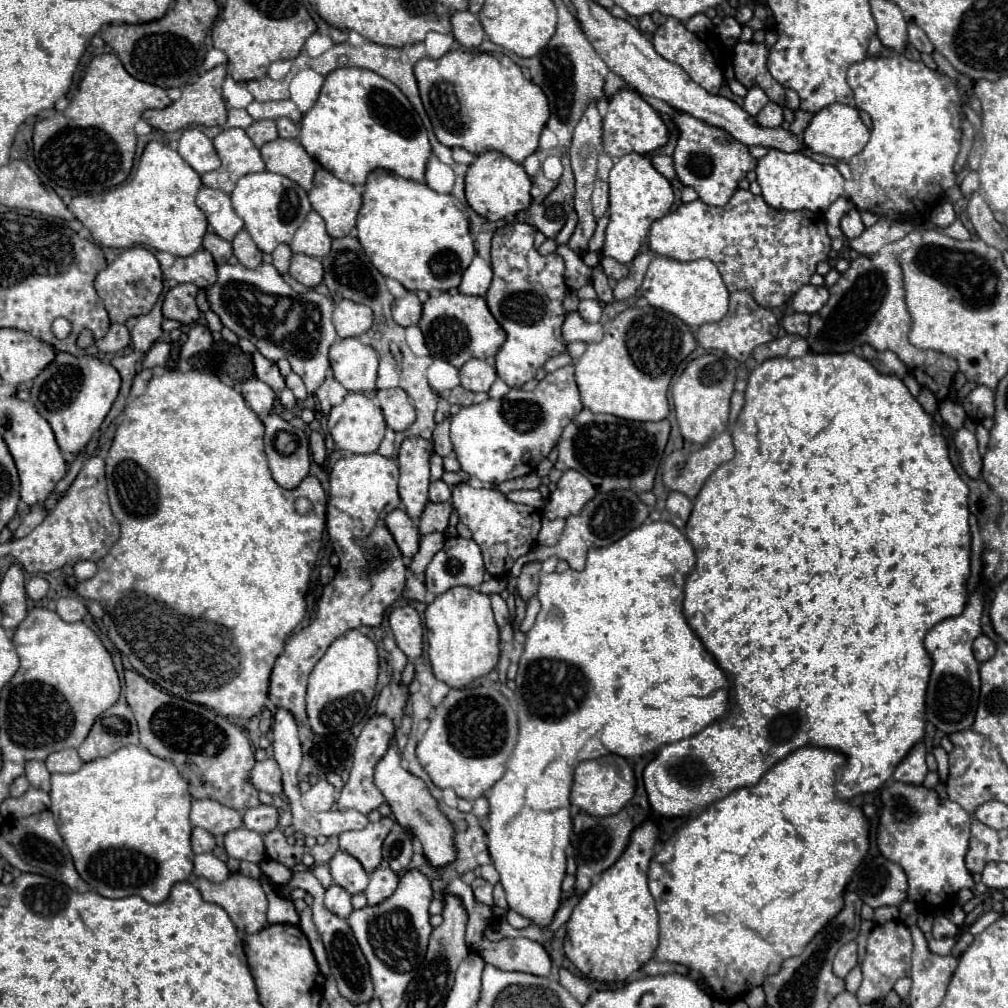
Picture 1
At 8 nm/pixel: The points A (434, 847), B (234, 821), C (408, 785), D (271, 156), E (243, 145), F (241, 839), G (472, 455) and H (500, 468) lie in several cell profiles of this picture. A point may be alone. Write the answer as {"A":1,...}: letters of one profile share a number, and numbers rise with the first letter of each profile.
{"A":1,"B":2,"C":1,"D":3,"E":4,"F":5,"G":6,"H":6}

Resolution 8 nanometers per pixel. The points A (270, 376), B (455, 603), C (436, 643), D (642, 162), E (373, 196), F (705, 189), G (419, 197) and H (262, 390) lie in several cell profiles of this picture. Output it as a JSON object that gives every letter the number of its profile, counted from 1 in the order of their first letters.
{"A":1,"B":2,"C":2,"D":3,"E":4,"F":5,"G":4,"H":6}

